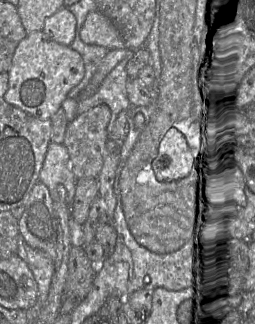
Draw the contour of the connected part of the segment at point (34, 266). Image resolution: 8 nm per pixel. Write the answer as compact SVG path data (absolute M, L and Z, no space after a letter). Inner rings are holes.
M19 234L18 256L26 261L37 282L40 305L47 299L52 276L54 274L54 261L45 252L29 246Z

